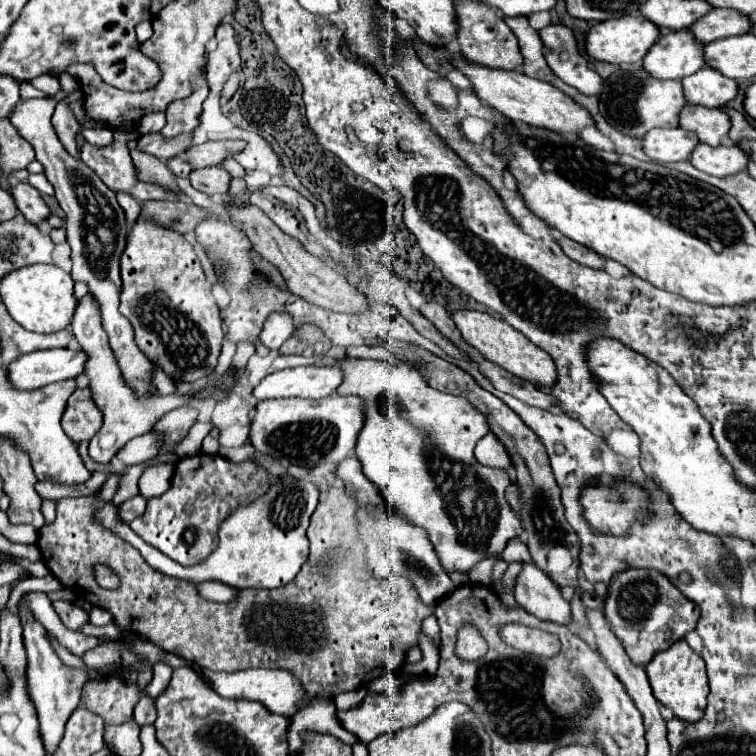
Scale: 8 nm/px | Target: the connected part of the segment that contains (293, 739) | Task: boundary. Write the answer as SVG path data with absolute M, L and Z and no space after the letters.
M314 698L306 708L298 710L296 716L292 716L292 726L288 728L287 740L290 755L298 754L304 744L303 736L308 732L330 734L344 744L354 744L358 738L354 734L348 734L336 722L336 706L332 700Z

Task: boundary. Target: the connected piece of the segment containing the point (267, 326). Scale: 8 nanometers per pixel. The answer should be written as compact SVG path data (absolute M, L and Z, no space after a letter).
M282 310L280 314L270 314L264 322L264 330L260 334L260 340L264 346L268 346L270 350L278 350L282 346L282 342L296 330L294 326L294 318L290 312Z

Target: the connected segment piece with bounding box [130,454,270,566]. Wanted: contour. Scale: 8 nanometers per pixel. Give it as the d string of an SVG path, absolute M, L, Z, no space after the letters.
M196 454L176 464L172 486L158 498L150 498L144 516L130 522L130 528L144 542L158 548L182 566L200 564L218 546L218 528L238 506L246 506L268 492L270 476L252 462L234 464L222 456Z

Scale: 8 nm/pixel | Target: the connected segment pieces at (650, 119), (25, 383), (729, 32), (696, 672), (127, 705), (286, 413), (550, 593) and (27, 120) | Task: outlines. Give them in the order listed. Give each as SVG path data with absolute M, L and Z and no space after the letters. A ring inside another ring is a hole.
M638 64L622 66L614 72L600 92L600 114L622 134L642 138L652 128L674 128L678 126L680 110L686 106L684 88L680 80L658 80L650 74L644 74L644 68Z
M54 348L18 356L6 366L10 384L16 390L36 390L52 382L76 378L84 372L86 354L82 350Z
M714 8L690 26L694 36L706 44L728 36L742 36L750 28L752 28L752 22L746 14L740 14L738 10L728 10L728 8L724 10Z
M678 640L668 650L656 652L652 662L646 664L646 672L656 700L660 700L664 706L670 706L678 718L684 718L690 722L696 722L702 718L706 708L706 696L708 696L706 664L702 656L698 656L688 646L686 640Z
M116 678L88 682L80 706L98 714L108 724L120 724L132 718L132 706L138 702L134 684L122 684Z
M332 394L320 400L262 400L256 404L256 414L250 424L250 444L264 456L288 460L298 466L338 464L354 452L362 422L364 402L358 396Z
M524 564L516 576L516 600L538 618L556 624L570 620L570 604L562 598L560 588L534 564Z
M68 73L60 74L58 79L62 86L62 92L56 94L54 98L50 98L50 100L48 98L20 100L16 104L16 110L12 110L10 122L36 150L36 160L40 164L44 164L44 174L52 182L52 186L56 190L56 200L58 200L60 208L66 214L66 234L68 234L68 244L72 248L72 280L88 284L88 292L100 304L102 326L104 326L104 330L110 338L110 348L112 348L112 352L118 360L118 366L120 366L122 376L128 382L128 386L132 386L138 396L152 396L154 394L154 386L152 386L152 380L150 380L152 364L148 362L148 358L136 346L134 330L132 330L130 322L118 310L118 306L120 306L120 286L122 286L122 280L120 280L120 254L126 246L126 236L128 236L126 216L124 216L124 210L120 208L120 204L116 202L114 192L108 190L108 186L104 186L104 182L94 174L94 170L90 170L84 162L72 158L64 150L62 142L58 140L58 136L54 132L54 126L52 126L50 118L54 114L56 105L66 98L66 95L80 88L80 83ZM100 242L110 242L112 248L110 248L108 258L102 258L96 264L94 258L92 258L94 256L92 248L100 246Z

